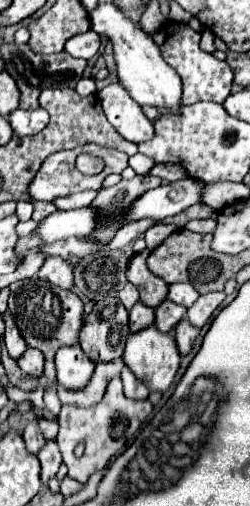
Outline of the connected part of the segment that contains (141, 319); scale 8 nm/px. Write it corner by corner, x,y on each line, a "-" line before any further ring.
136,303
132,309
130,309
130,331
140,331
140,329
146,329
154,325
154,309
152,307
146,307
142,303

